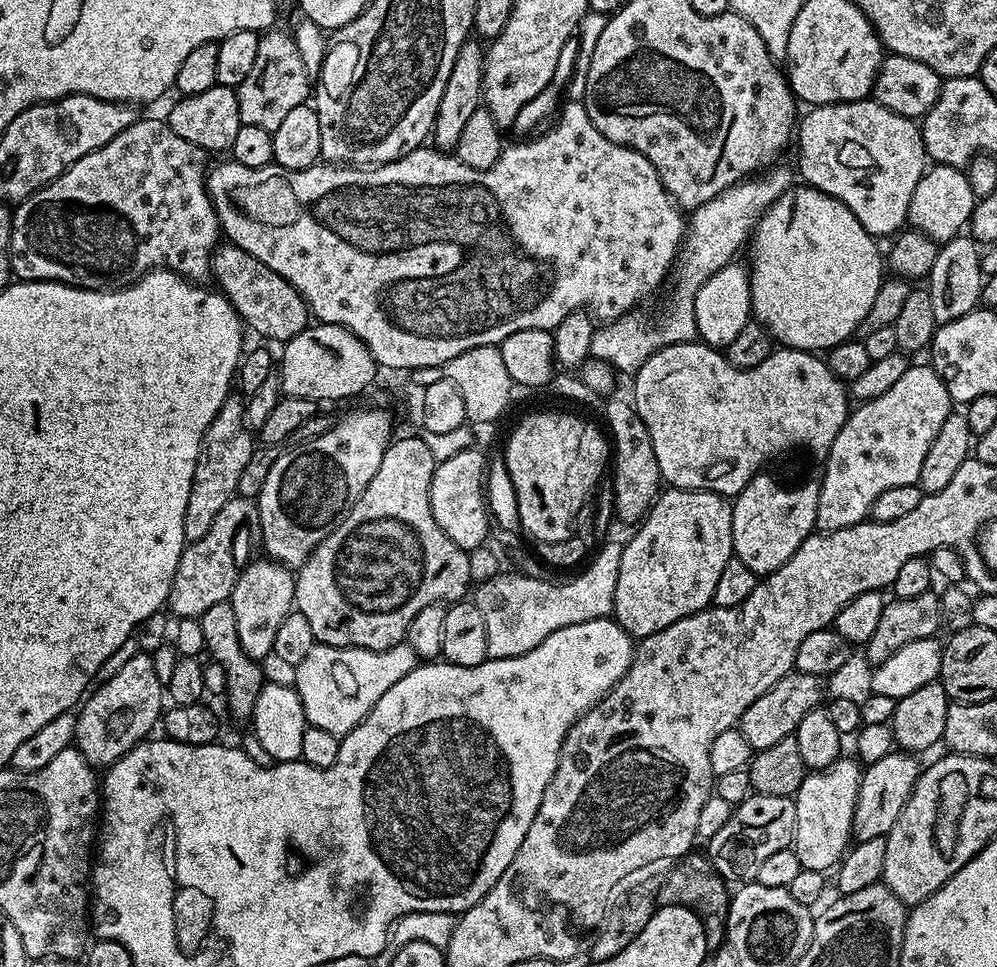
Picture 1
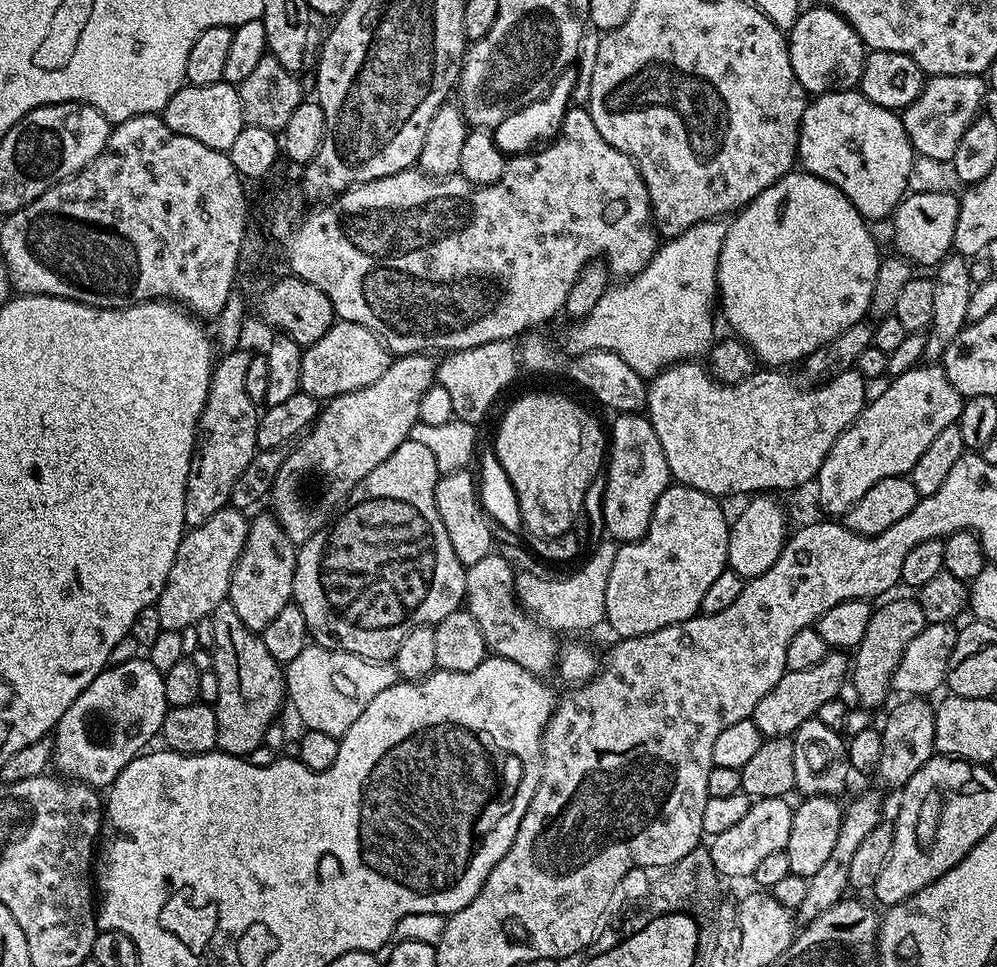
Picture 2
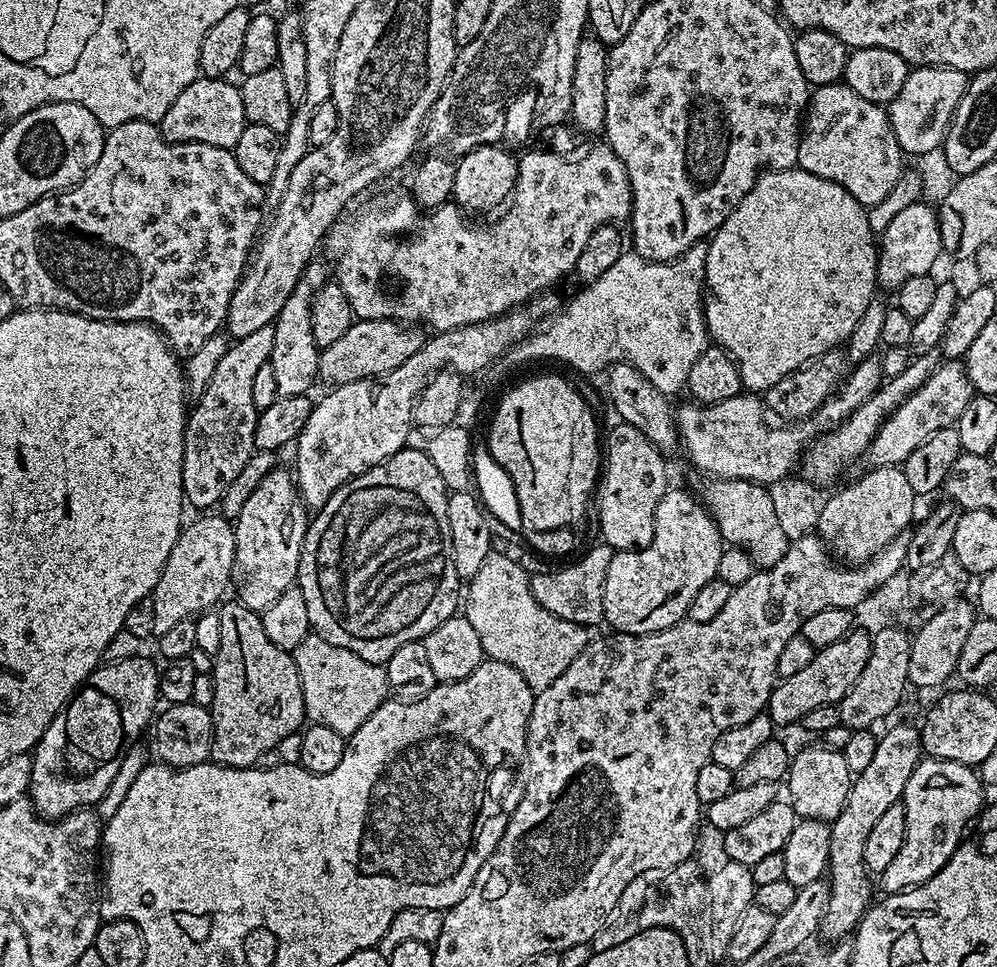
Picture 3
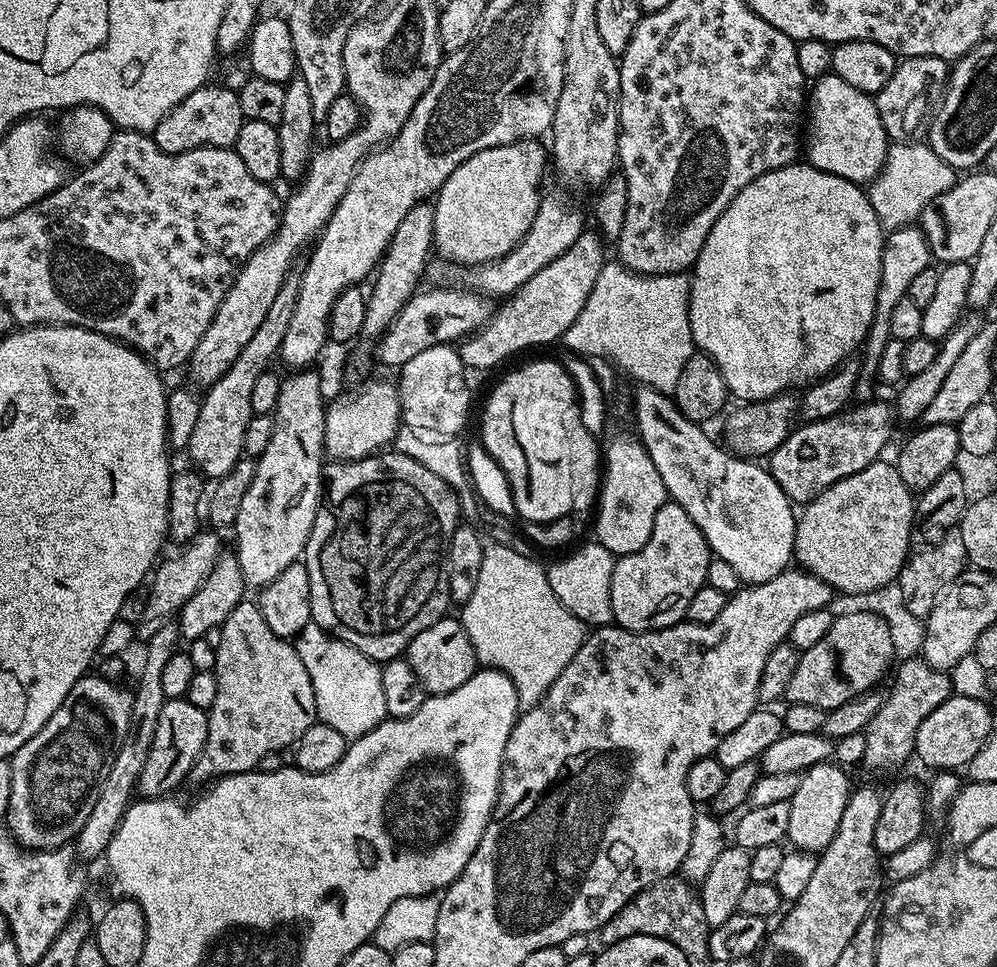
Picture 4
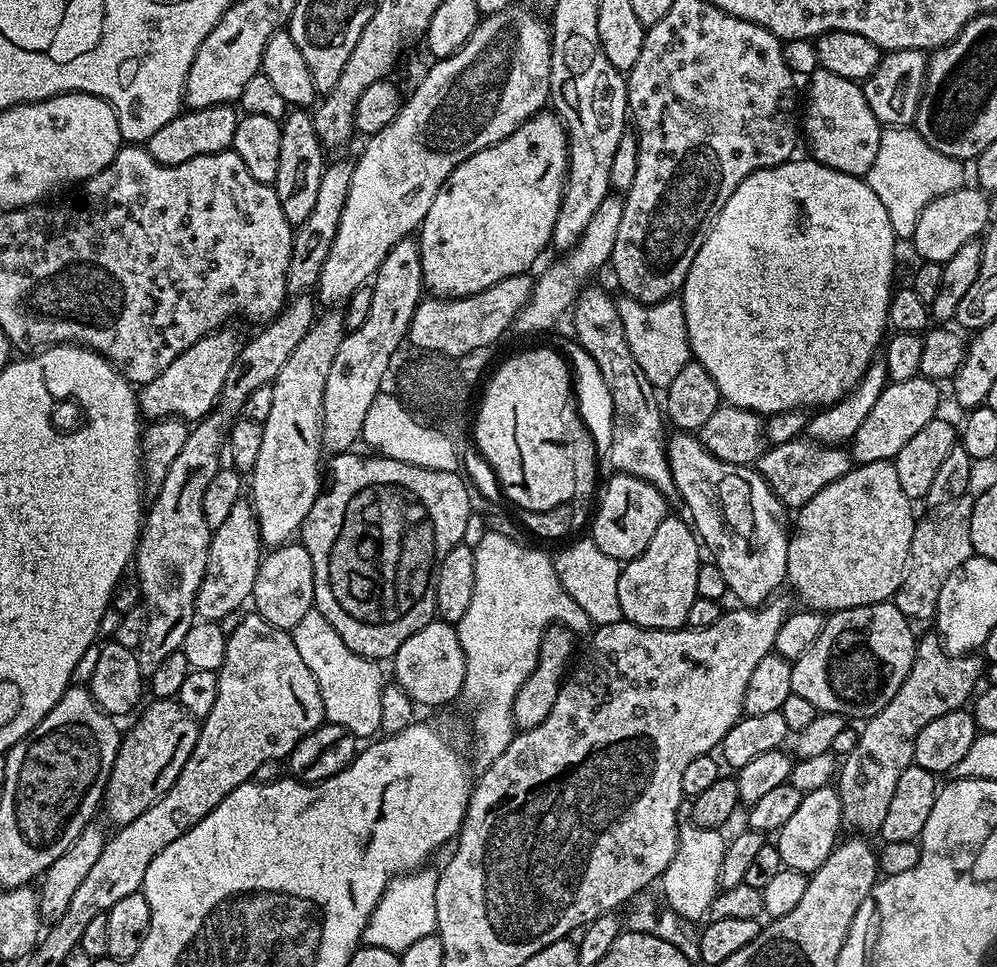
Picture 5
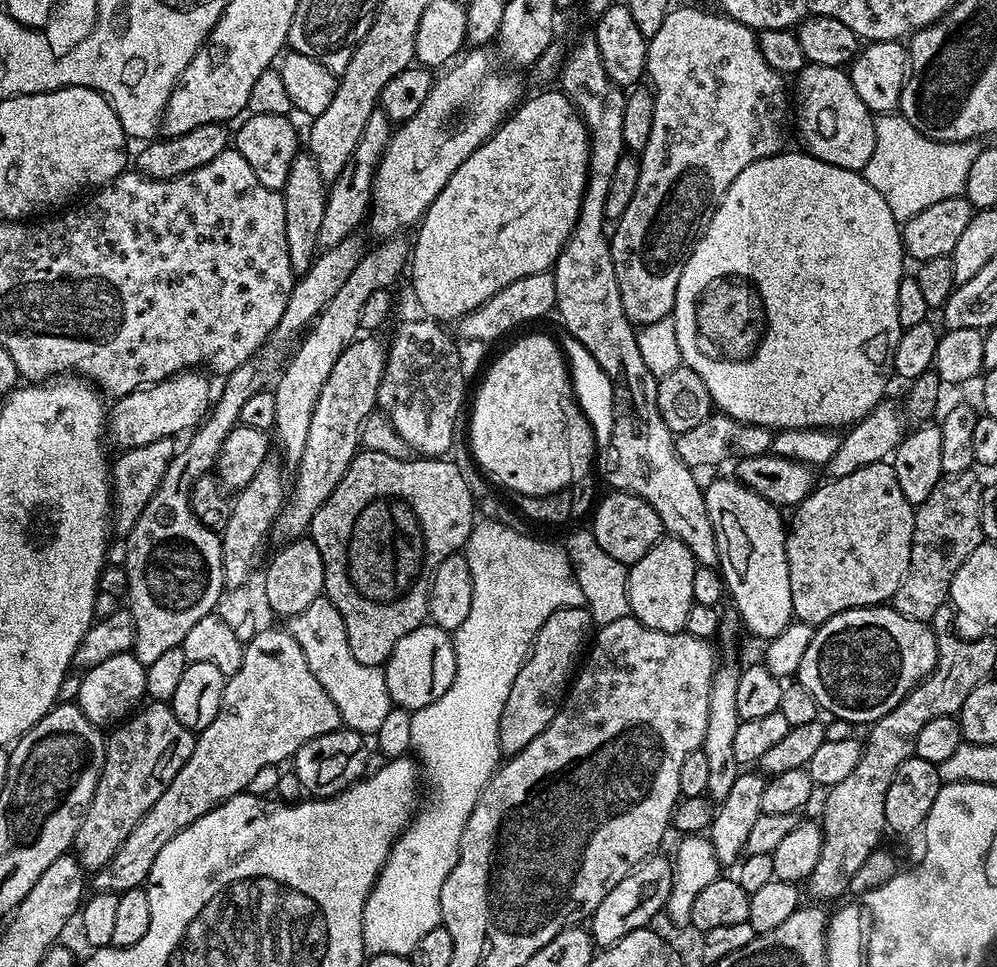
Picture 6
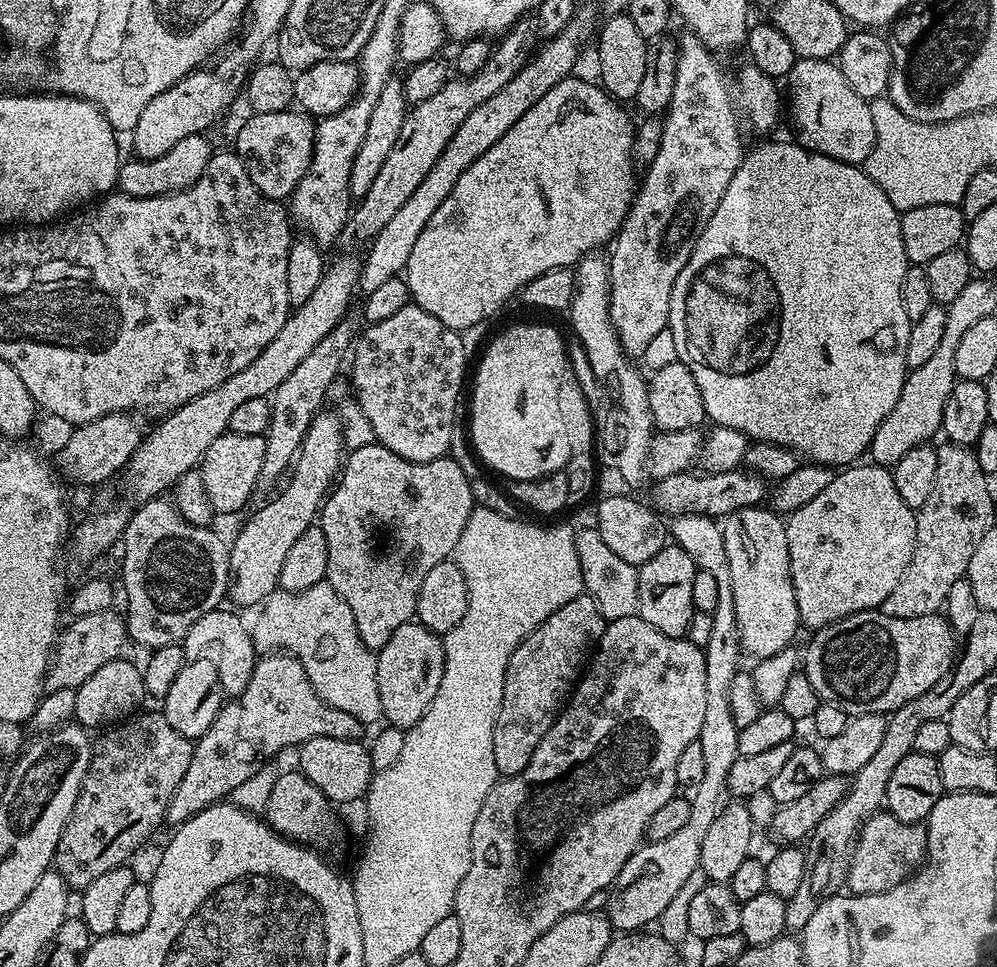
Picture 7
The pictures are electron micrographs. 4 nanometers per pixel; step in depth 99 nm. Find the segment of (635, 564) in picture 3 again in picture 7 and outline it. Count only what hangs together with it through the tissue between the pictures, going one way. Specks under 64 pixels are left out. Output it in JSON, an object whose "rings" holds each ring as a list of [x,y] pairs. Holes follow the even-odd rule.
{"rings":[[[669,542],[662,550],[658,550],[658,554],[654,554],[654,558],[650,558],[650,562],[639,565],[638,571],[640,574],[638,578],[638,606],[640,607],[638,615],[646,622],[650,622],[650,626],[654,626],[654,630],[662,630],[662,634],[687,637],[690,618],[694,611],[692,606],[694,574],[698,571],[690,554],[686,554],[686,550],[682,550],[674,542]]]}

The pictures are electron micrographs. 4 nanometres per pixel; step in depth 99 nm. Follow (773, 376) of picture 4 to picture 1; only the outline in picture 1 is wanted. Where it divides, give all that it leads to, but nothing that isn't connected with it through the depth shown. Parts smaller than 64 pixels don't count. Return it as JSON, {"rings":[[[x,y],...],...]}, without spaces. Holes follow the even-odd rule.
{"rings":[[[793,186],[786,189],[784,193],[764,211],[764,217],[756,223],[756,227],[750,237],[750,249],[751,248],[752,264],[750,263],[748,281],[750,282],[750,294],[752,295],[752,316],[768,329],[773,341],[775,341],[777,345],[786,348],[797,348],[803,352],[815,352],[820,354],[827,349],[838,346],[842,342],[853,339],[853,337],[856,336],[858,326],[866,318],[868,311],[870,311],[870,306],[874,302],[874,298],[878,298],[878,290],[886,276],[886,264],[878,254],[876,237],[871,236],[871,234],[867,232],[862,226],[862,222],[858,222],[858,218],[854,218],[854,210],[847,208],[838,198],[834,198],[830,194],[826,194],[817,188]]]}

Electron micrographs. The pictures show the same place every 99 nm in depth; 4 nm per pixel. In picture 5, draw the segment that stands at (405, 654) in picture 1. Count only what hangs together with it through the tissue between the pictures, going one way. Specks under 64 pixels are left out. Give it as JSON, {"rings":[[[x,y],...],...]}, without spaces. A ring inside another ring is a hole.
{"rings":[[[315,610],[304,615],[302,622],[290,629],[290,635],[294,646],[298,646],[298,654],[302,654],[302,662],[310,666],[310,674],[320,684],[325,717],[357,738],[375,737],[381,731],[382,694],[386,685],[385,678],[376,669],[377,661],[354,654],[338,638],[338,630]]]}

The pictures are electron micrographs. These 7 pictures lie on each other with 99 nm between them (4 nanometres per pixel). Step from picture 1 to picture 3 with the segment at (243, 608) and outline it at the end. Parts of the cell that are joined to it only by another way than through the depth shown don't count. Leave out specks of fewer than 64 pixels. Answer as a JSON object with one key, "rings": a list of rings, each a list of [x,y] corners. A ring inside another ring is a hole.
{"rings":[[[278,466],[262,482],[258,482],[254,494],[246,501],[246,506],[234,521],[236,529],[236,549],[234,550],[234,566],[232,567],[231,587],[236,588],[235,599],[245,604],[250,610],[263,614],[270,605],[278,599],[284,591],[297,583],[296,575],[300,565],[300,555],[304,545],[304,535],[308,533],[310,523],[309,509],[305,508],[300,499],[300,491],[296,488],[296,482],[291,471],[284,466]]]}

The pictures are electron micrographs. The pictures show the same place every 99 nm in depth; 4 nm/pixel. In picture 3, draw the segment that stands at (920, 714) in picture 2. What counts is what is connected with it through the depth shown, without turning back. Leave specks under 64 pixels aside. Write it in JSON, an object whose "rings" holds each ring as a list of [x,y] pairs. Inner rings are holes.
{"rings":[[[915,723],[896,724],[877,739],[874,758],[866,765],[866,770],[855,773],[846,806],[842,806],[842,814],[838,814],[838,818],[830,824],[830,858],[826,873],[828,901],[818,931],[821,937],[825,936],[825,941],[840,942],[855,933],[860,919],[873,903],[874,880],[866,870],[862,849],[866,847],[866,838],[870,838],[870,830],[874,830],[882,813],[901,803],[906,782],[910,782],[910,774],[914,774],[921,759],[919,727]]]}

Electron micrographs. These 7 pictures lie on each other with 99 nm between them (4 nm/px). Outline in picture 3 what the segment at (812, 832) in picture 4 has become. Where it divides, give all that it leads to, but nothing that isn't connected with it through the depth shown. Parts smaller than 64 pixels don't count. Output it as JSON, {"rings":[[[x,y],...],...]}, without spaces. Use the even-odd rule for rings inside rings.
{"rings":[[[827,746],[820,748],[804,748],[791,757],[788,765],[787,799],[796,811],[800,820],[822,820],[831,822],[842,814],[842,806],[846,806],[848,791],[852,789],[854,773],[846,766],[843,751]]]}

